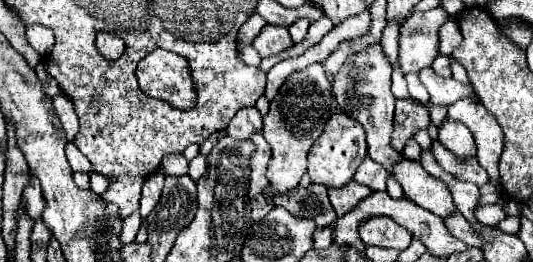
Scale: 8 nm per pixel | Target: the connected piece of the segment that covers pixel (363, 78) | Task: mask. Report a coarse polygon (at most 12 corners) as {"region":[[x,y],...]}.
{"region":[[382,46],[352,54],[332,80],[340,110],[362,124],[388,174],[392,66]]}

